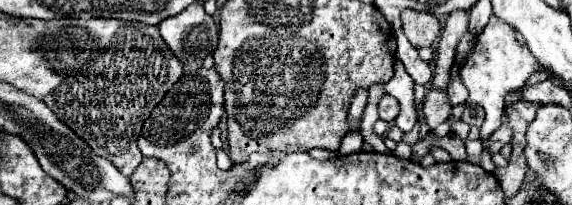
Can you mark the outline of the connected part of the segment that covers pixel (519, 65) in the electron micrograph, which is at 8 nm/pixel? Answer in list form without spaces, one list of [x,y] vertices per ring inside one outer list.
[[[490,17],[488,25],[476,39],[476,47],[470,53],[468,61],[460,69],[462,83],[470,91],[468,103],[480,103],[486,111],[486,121],[480,127],[480,141],[490,139],[490,135],[502,125],[502,113],[504,113],[504,97],[510,91],[520,89],[532,73],[540,71],[540,65],[536,63],[534,55],[528,51],[528,47],[520,45],[514,37],[514,31],[508,23],[504,23],[498,17]]]

